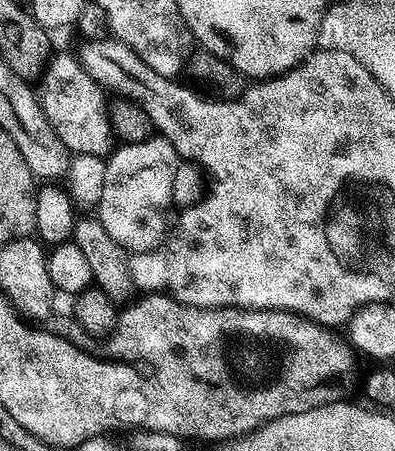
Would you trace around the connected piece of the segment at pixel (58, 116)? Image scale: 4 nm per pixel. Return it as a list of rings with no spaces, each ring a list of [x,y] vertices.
[[[58,53],[48,62],[38,85],[40,105],[46,119],[50,127],[54,127],[58,139],[62,139],[69,154],[107,158],[113,152],[114,138],[108,118],[105,90],[85,72],[73,54],[71,57],[68,53]]]

